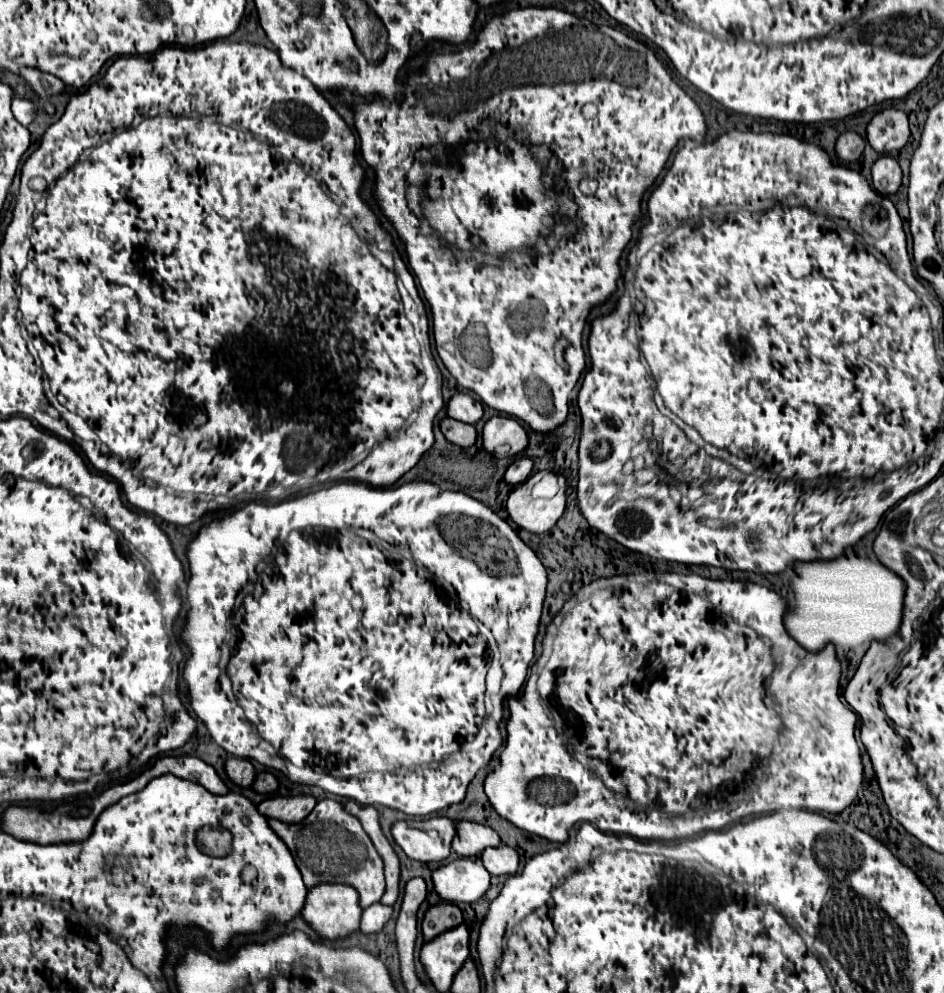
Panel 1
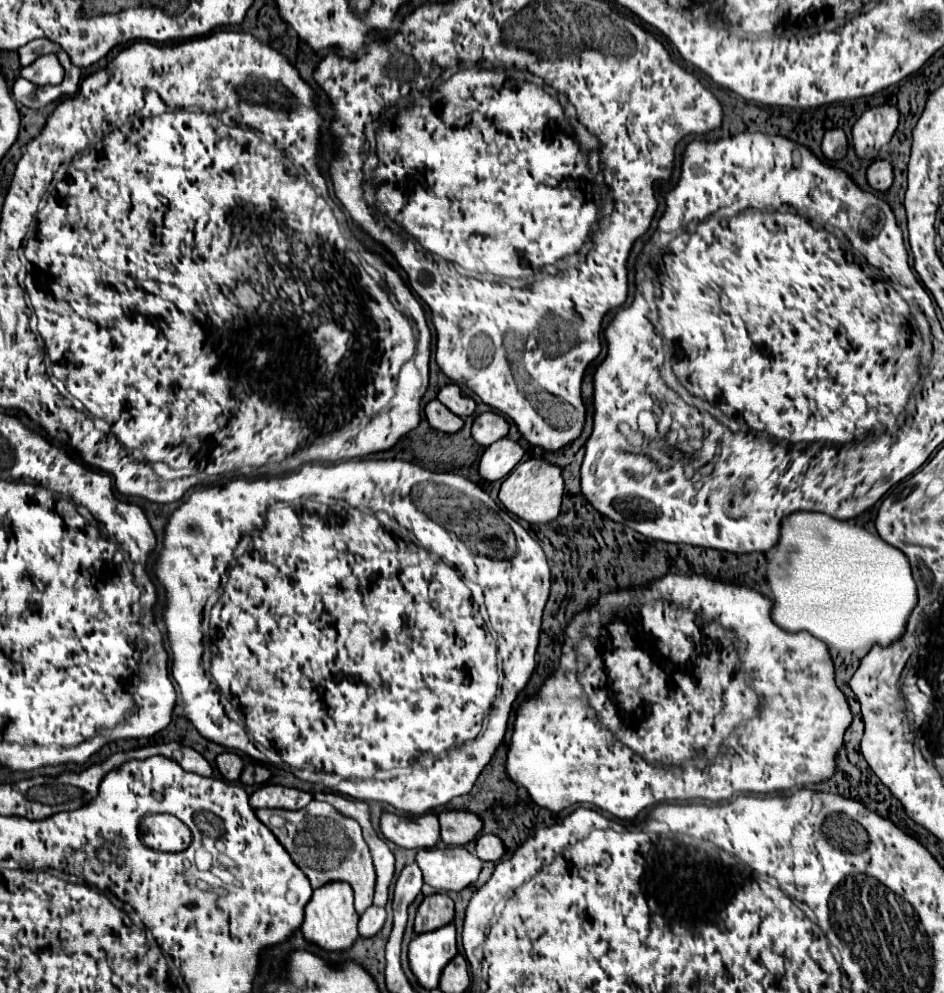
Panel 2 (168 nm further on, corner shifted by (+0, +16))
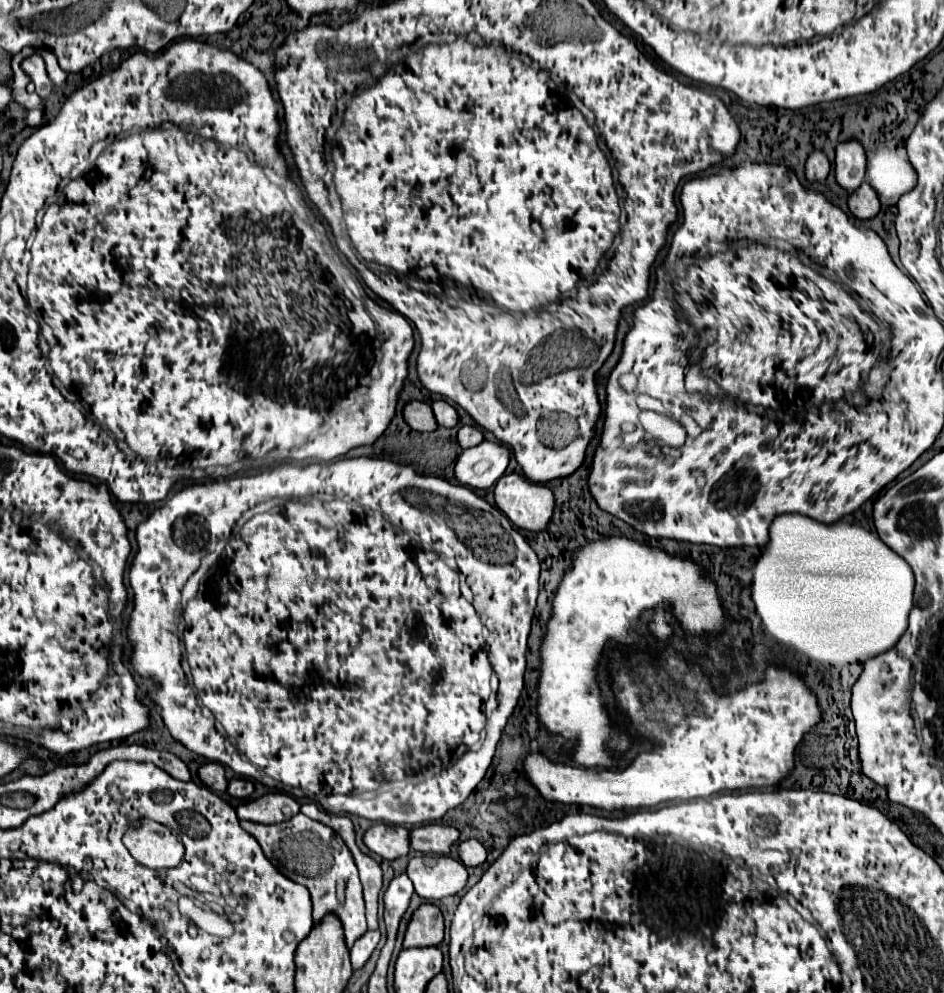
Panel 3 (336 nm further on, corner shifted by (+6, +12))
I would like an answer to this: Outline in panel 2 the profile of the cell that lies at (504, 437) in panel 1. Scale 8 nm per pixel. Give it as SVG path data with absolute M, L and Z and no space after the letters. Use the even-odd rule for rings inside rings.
M484 412L474 420L472 438L482 446L490 446L500 438L506 438L508 430L510 430L510 424L504 416L496 412Z

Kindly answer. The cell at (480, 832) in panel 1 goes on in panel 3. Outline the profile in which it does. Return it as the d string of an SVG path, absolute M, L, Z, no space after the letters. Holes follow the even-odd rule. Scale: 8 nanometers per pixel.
M426 824L410 830L410 848L422 854L450 854L460 832L450 826Z

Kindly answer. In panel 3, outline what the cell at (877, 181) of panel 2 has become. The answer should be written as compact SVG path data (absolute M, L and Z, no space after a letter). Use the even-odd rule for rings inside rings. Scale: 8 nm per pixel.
M862 184L856 192L850 194L848 198L848 208L852 212L854 218L858 220L870 220L880 212L880 200L878 194L874 192L874 188L870 188L870 184Z

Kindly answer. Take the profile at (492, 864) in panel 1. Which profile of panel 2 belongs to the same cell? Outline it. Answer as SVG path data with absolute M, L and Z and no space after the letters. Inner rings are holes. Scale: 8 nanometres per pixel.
M482 834L476 842L476 854L480 860L492 860L492 862L498 862L504 854L506 854L506 846L504 842L494 836L494 834Z

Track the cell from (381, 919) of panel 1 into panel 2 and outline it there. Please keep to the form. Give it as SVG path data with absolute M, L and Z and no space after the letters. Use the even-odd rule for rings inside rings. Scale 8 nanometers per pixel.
M368 906L366 912L360 916L360 924L358 924L358 932L360 936L374 936L376 932L380 932L380 928L384 926L386 920L386 910L382 906Z

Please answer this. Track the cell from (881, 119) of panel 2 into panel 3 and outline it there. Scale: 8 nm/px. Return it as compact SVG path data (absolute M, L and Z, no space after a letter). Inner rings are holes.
M856 140L842 142L836 146L836 164L834 164L836 182L848 194L852 194L864 182L866 172L864 166L866 166L866 154Z

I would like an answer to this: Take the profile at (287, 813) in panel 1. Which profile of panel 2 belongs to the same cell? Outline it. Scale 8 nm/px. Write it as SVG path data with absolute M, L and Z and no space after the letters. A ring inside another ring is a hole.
M268 784L258 788L250 796L252 808L282 808L282 810L302 810L312 800L310 792L298 788L286 788L278 784Z

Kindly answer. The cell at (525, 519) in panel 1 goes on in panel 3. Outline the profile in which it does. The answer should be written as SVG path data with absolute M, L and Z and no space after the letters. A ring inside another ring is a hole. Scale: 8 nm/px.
M520 474L502 476L494 486L496 506L522 530L540 532L552 518L554 494Z

